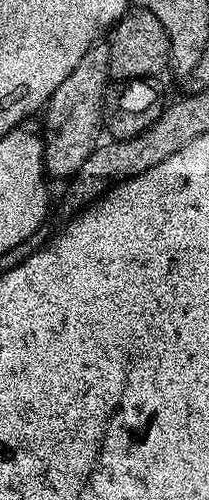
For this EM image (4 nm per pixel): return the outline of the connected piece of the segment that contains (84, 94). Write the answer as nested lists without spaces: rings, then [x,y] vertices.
[[[109,44],[93,45],[76,63],[72,75],[56,87],[50,97],[50,104],[44,110],[46,116],[46,153],[44,160],[46,172],[51,178],[69,179],[77,173],[78,168],[88,159],[88,155],[99,144],[98,132],[104,129],[102,120],[102,104],[106,98],[106,90],[111,84],[110,47]]]

